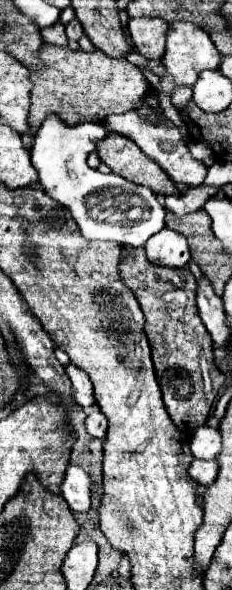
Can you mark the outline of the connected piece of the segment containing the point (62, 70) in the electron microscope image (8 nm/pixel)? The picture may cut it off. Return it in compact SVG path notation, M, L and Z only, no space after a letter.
M43 45L39 51L45 67L43 71L31 73L33 91L31 91L31 113L29 113L29 131L37 133L39 125L47 115L59 115L67 125L79 123L103 123L113 113L127 113L141 105L141 99L147 95L149 83L145 75L129 61L109 57L101 51L71 51L69 47Z

